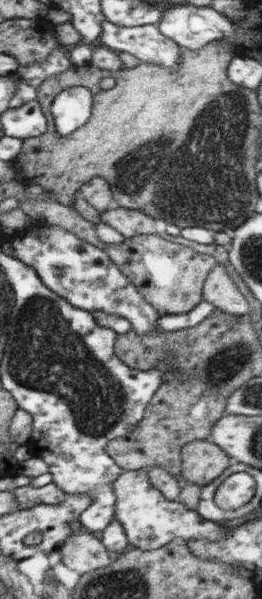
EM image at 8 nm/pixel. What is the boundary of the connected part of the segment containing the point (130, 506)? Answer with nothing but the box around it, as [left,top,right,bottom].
[114,470,225,550]

